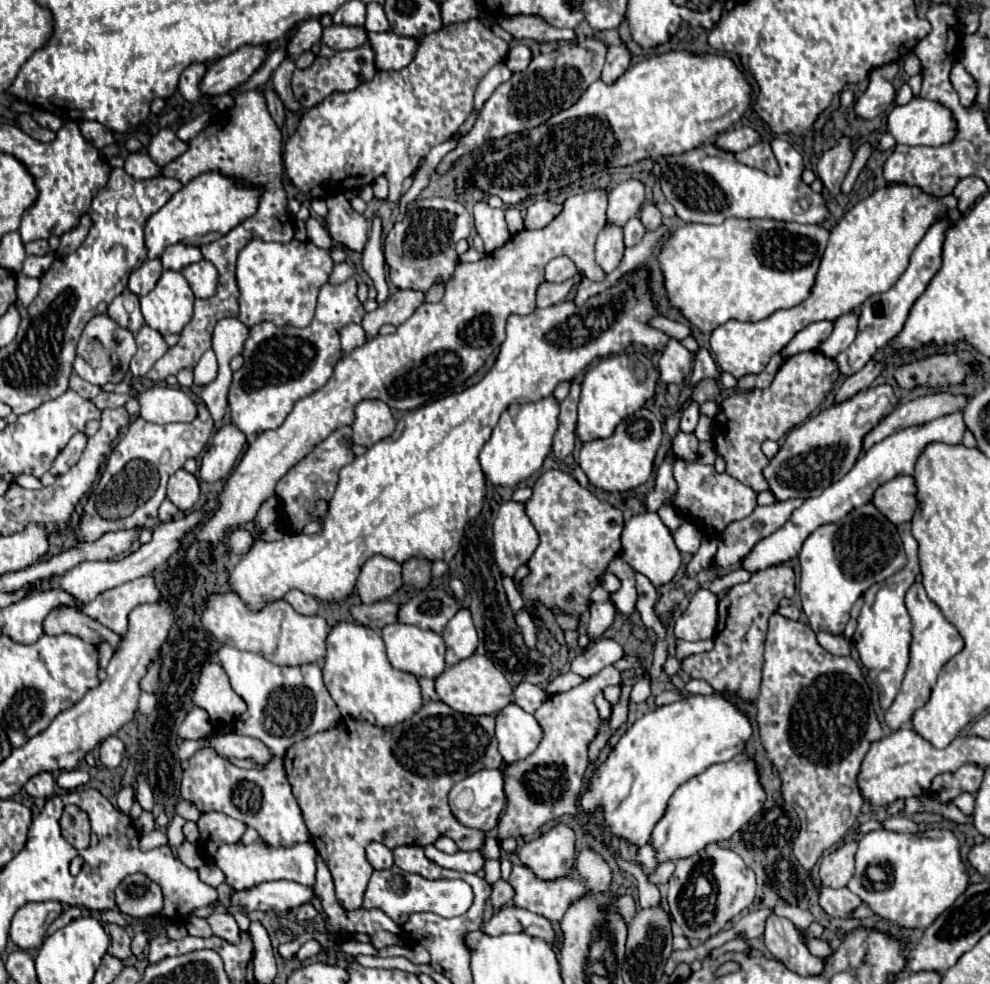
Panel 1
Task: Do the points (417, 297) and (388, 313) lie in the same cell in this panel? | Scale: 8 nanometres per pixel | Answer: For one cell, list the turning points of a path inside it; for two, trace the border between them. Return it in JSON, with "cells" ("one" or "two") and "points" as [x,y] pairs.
{"cells":"one","points":[[404,310]]}

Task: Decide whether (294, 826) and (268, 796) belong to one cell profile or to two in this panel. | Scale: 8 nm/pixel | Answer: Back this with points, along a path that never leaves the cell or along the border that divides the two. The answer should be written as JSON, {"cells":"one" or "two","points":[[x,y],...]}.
{"cells":"one","points":[[282,810]]}

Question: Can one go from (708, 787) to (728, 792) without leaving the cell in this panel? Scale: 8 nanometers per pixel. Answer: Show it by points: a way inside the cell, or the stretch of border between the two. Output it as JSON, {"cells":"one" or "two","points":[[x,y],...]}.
{"cells":"one","points":[[719,784]]}

